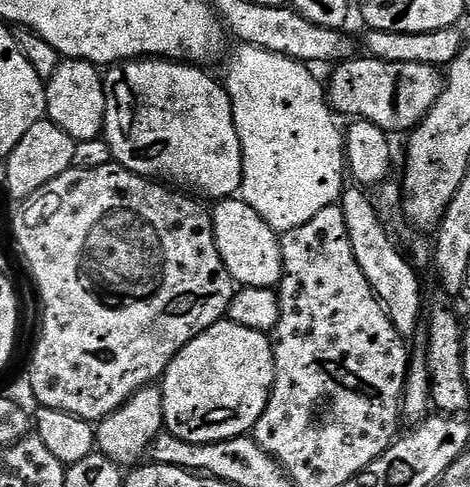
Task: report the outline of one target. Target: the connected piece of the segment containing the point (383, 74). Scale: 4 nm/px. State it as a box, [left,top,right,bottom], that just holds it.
[327,58,443,134]

